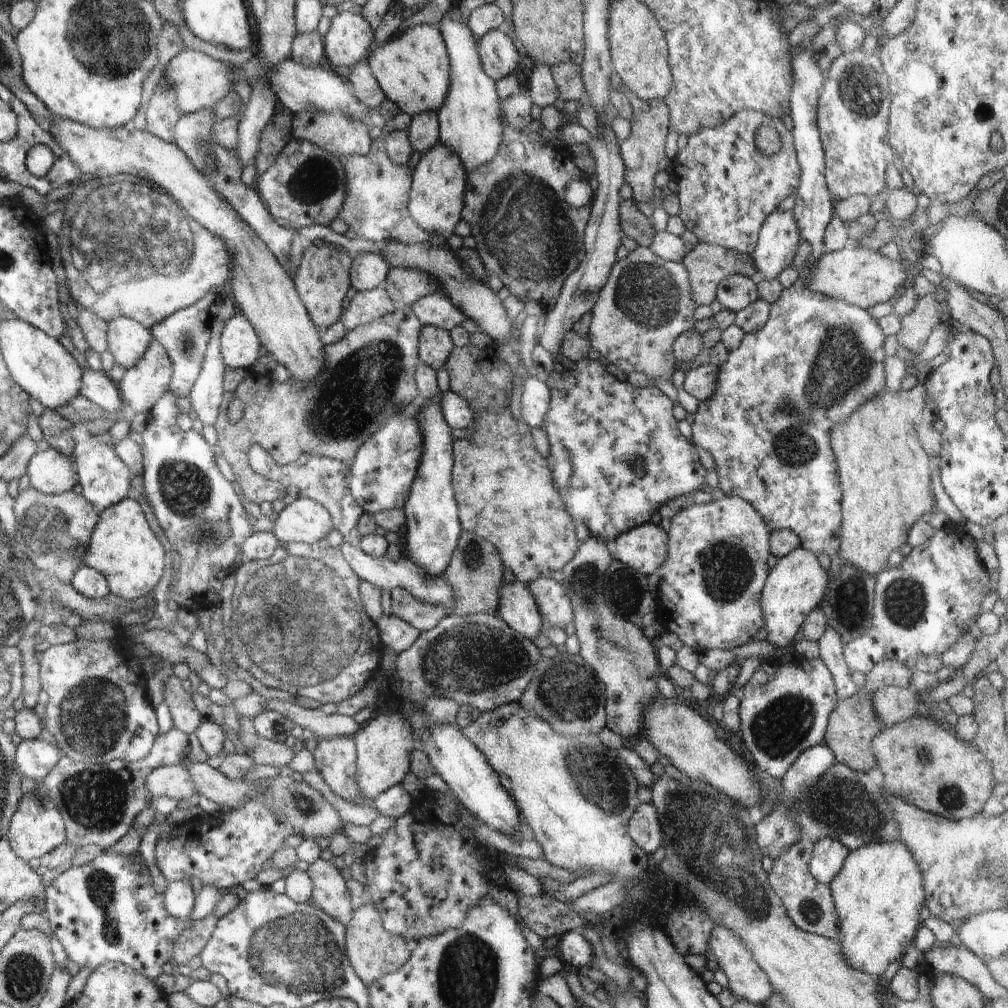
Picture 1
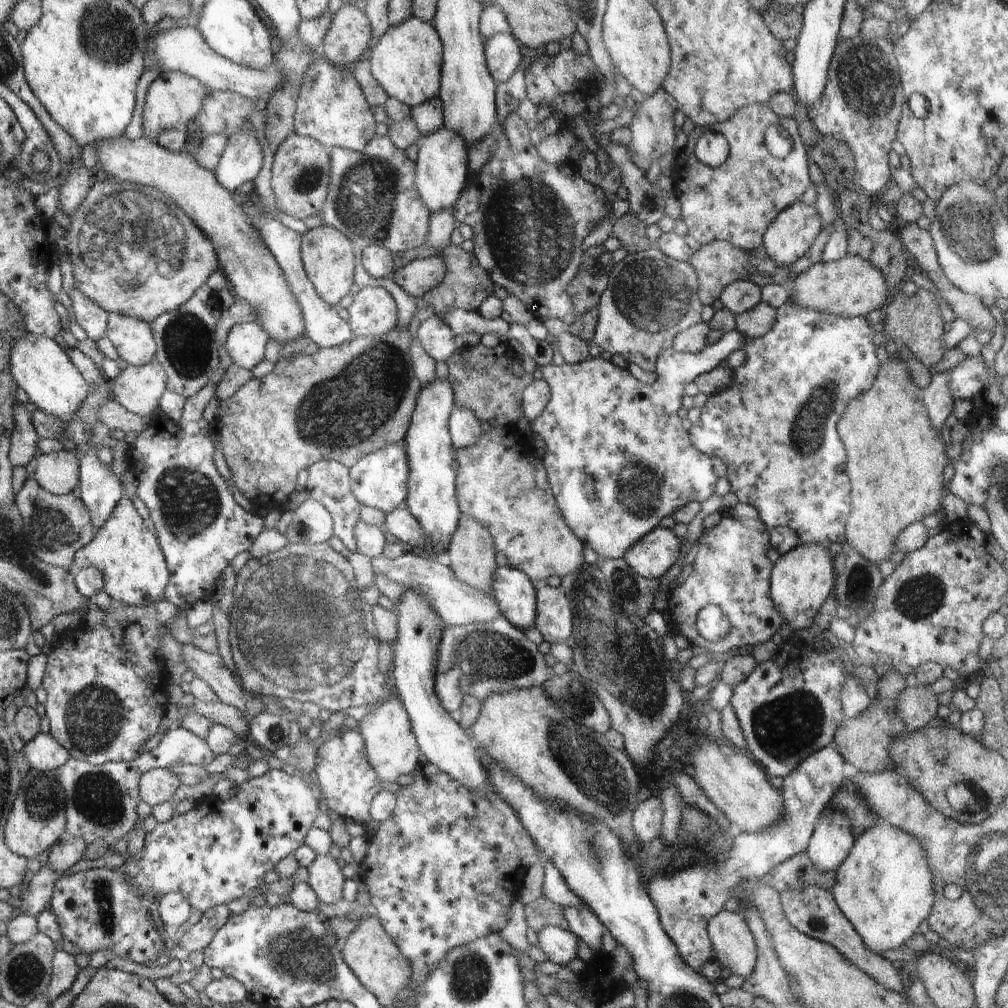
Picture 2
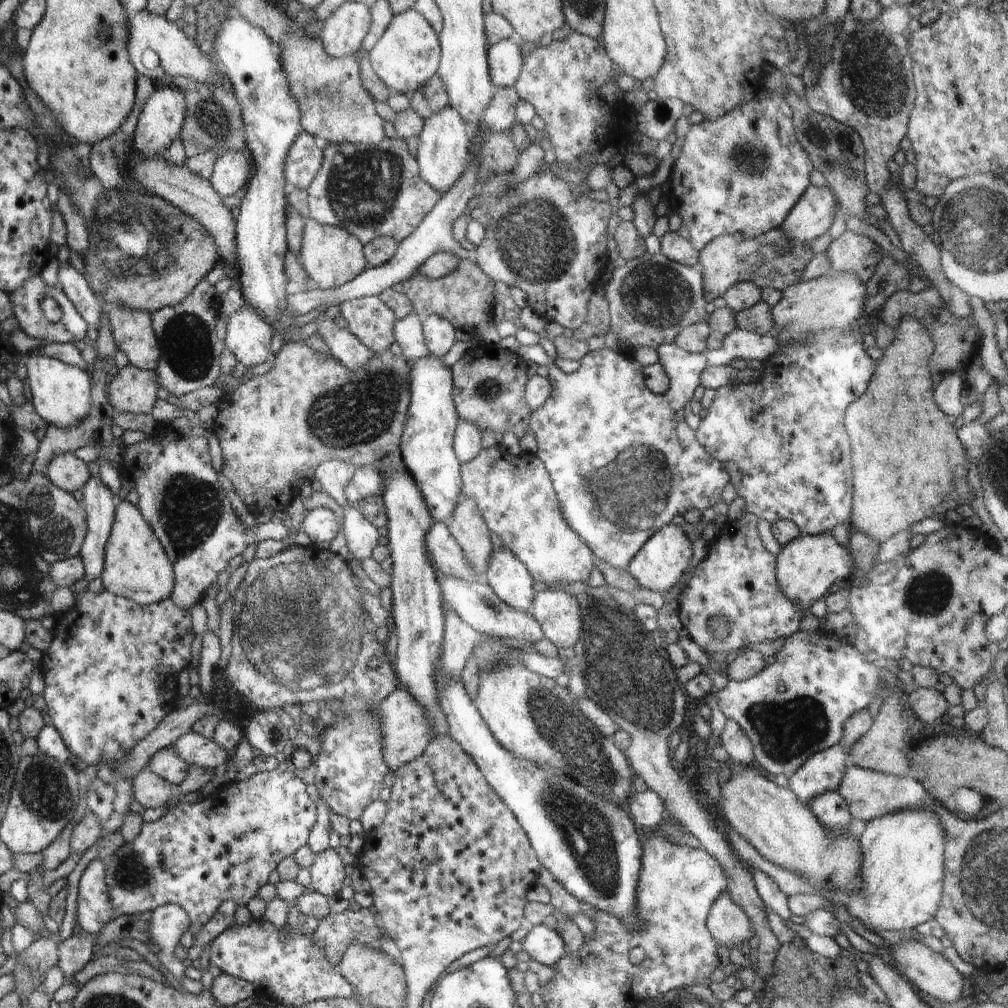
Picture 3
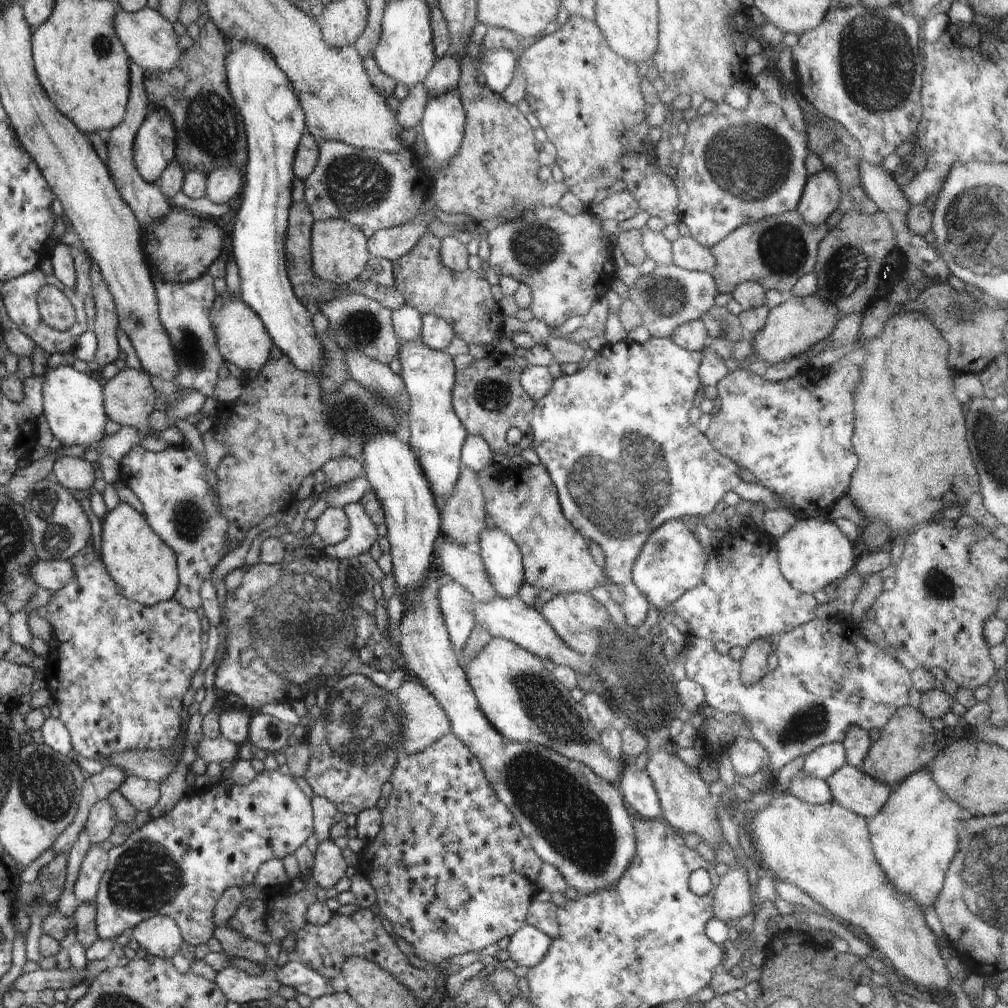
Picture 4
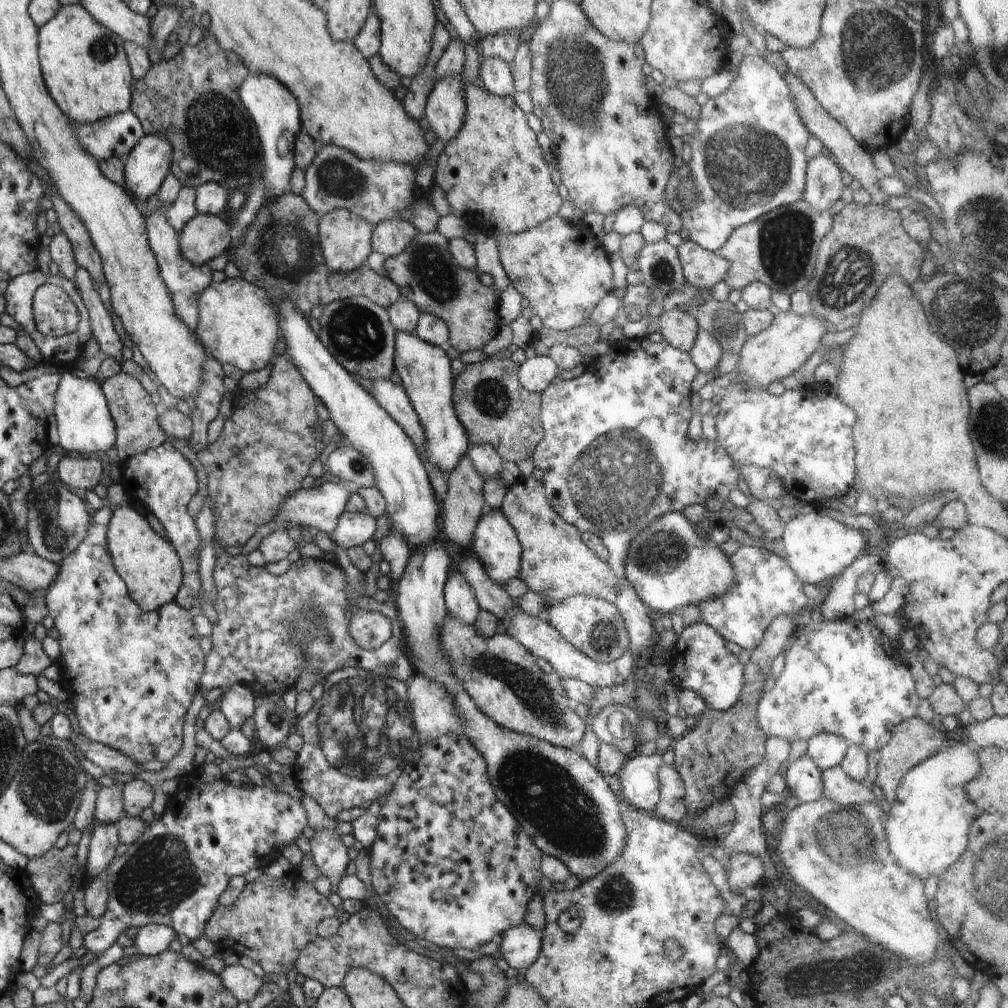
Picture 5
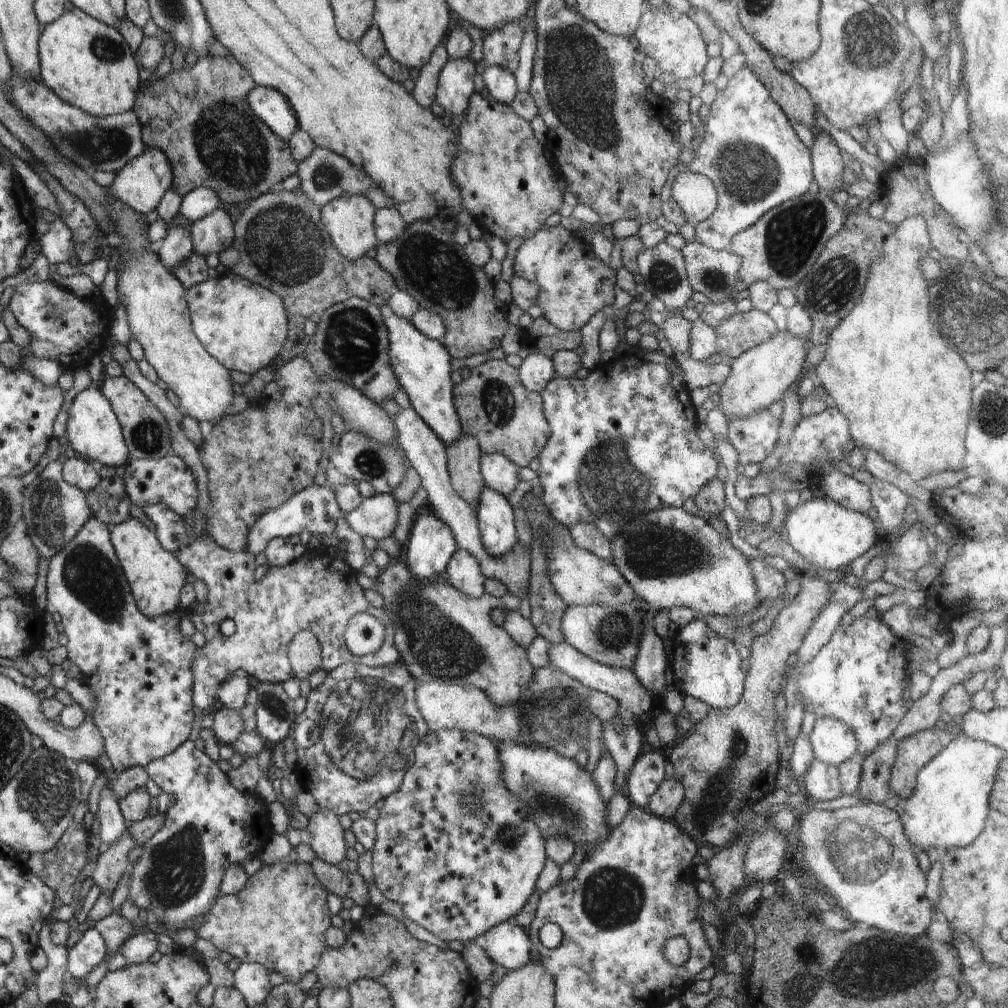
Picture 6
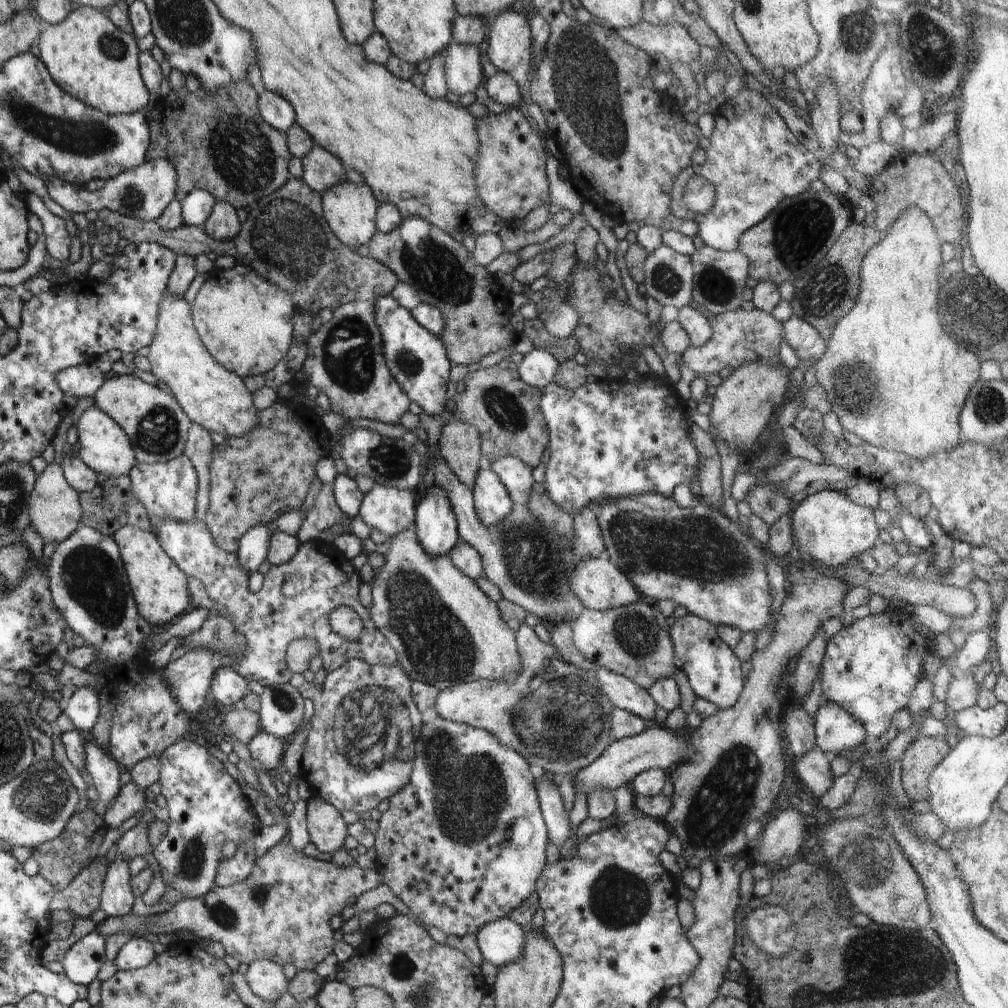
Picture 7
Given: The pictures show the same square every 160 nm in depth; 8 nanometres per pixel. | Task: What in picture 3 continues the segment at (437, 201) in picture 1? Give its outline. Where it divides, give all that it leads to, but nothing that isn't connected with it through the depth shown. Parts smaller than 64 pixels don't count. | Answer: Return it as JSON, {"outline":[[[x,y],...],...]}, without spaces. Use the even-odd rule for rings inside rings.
{"outline":[[[449,104],[423,120],[423,127],[418,135],[419,145],[416,160],[420,176],[438,194],[444,194],[452,188],[466,170],[467,158],[471,153],[471,132],[460,113]]]}

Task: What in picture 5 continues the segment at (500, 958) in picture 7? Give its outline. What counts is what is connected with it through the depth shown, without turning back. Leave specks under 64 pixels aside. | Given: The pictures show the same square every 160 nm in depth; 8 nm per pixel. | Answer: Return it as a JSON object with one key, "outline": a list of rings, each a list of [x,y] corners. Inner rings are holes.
{"outline":[[[522,921],[503,932],[499,951],[510,968],[524,971],[534,964],[541,946],[541,933]]]}

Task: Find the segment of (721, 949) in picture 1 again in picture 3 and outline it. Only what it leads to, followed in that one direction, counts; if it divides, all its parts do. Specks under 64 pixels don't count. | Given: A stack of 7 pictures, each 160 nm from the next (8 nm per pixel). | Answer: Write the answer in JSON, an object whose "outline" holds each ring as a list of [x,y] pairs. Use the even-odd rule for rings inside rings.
{"outline":[[[728,890],[714,901],[706,924],[717,946],[729,945],[735,959],[741,957],[735,953],[735,943],[744,942],[747,944],[747,941],[753,936],[750,919],[742,907],[731,899]]]}

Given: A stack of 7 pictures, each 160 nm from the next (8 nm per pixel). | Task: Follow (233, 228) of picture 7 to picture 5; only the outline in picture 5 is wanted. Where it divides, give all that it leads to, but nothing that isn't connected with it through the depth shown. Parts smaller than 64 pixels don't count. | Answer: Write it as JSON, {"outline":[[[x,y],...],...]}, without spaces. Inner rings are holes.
{"outline":[[[196,214],[183,228],[179,245],[192,264],[206,264],[230,248],[230,228],[220,215]]]}

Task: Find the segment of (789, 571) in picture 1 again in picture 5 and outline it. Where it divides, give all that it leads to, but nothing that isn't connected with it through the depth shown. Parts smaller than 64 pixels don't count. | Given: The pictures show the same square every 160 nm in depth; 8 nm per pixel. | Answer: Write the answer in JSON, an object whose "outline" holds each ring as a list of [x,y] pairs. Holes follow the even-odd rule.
{"outline":[[[810,507],[806,512],[786,520],[782,542],[792,572],[802,583],[820,585],[827,579],[837,578],[854,560],[869,550],[867,536],[866,532],[822,513],[821,508]]]}

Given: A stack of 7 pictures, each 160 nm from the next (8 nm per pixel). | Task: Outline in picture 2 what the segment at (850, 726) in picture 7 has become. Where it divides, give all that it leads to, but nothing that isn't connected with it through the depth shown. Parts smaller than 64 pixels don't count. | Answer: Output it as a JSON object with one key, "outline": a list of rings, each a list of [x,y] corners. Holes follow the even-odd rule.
{"outline":[[[833,742],[809,754],[798,765],[796,770],[783,777],[782,792],[785,817],[781,825],[777,825],[776,828],[765,833],[735,832],[731,847],[727,852],[727,857],[721,863],[716,861],[708,862],[706,858],[700,858],[700,862],[697,865],[691,865],[689,868],[674,871],[672,874],[661,872],[652,877],[652,879],[645,881],[648,896],[656,907],[661,927],[676,945],[682,960],[690,968],[699,972],[701,966],[707,960],[714,958],[713,944],[707,931],[707,924],[714,915],[717,915],[728,906],[735,886],[743,879],[762,879],[763,877],[768,877],[769,872],[779,862],[807,850],[809,838],[815,829],[815,825],[818,823],[818,818],[827,808],[826,803],[841,788],[841,783],[845,780],[844,763],[845,760]]]}

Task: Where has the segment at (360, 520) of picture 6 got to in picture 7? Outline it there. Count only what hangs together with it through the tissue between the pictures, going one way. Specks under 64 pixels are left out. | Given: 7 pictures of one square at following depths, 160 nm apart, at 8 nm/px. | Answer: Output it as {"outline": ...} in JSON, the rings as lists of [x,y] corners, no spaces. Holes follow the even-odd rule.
{"outline":[[[375,485],[372,490],[363,495],[359,515],[370,528],[378,528],[390,538],[413,527],[417,506],[418,504],[410,489]]]}

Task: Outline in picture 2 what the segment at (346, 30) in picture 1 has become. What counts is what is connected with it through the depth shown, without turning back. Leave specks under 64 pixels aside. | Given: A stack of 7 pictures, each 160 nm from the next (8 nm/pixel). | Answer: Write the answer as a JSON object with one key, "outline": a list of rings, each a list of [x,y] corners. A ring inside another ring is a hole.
{"outline":[[[356,5],[335,7],[331,27],[323,36],[321,54],[335,65],[352,68],[371,41],[370,19]]]}

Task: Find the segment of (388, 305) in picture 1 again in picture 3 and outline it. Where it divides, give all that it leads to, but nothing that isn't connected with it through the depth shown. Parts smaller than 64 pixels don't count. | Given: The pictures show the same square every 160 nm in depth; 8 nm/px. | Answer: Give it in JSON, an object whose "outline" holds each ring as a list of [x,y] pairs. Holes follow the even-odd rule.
{"outline":[[[379,295],[344,301],[338,308],[348,324],[348,332],[372,352],[379,353],[392,346],[397,318]]]}

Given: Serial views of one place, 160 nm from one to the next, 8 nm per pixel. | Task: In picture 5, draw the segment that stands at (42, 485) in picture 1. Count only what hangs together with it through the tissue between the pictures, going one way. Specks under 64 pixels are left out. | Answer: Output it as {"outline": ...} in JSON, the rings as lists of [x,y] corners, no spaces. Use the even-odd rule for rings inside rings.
{"outline":[[[69,454],[59,461],[56,473],[70,488],[91,491],[102,478],[100,459],[70,458]]]}

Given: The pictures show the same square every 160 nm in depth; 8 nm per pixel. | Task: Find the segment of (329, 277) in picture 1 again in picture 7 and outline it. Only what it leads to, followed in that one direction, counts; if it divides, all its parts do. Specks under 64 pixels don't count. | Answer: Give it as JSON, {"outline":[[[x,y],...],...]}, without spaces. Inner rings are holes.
{"outline":[[[346,180],[335,184],[334,187],[321,194],[321,207],[331,231],[337,236],[338,240],[341,240],[351,249],[366,244],[378,231],[375,216],[379,202],[366,183],[355,184],[353,181]]]}

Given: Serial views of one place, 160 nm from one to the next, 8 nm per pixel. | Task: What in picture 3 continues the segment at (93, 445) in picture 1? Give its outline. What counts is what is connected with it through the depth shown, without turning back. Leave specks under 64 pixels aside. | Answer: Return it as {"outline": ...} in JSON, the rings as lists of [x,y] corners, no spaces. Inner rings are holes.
{"outline":[[[102,478],[87,480],[82,502],[87,508],[88,534],[83,546],[85,579],[90,581],[102,575],[106,560],[107,540],[115,524],[114,493],[102,482]]]}

